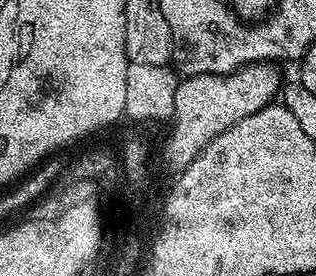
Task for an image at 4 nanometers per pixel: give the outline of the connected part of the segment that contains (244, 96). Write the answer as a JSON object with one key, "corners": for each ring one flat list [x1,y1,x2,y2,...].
{"corners":[[275,62,252,63,229,75,190,75,181,78,174,89,174,113,170,120,172,136,163,140,168,148,168,159,172,166,182,167,188,159,197,156,204,141,211,141,226,129,230,129,242,117,250,117,250,113,258,113,269,106,272,99,281,94,280,71]]}

